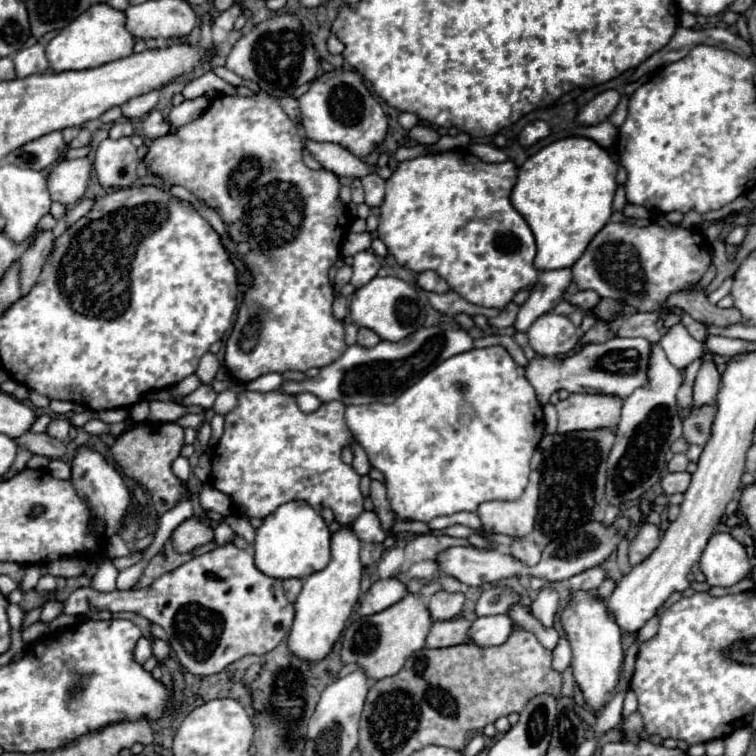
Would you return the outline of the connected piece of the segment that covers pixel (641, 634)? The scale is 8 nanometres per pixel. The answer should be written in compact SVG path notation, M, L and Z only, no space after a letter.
M652 617L638 633L636 633L636 641L638 643L644 643L644 641L650 641L658 631L658 617Z

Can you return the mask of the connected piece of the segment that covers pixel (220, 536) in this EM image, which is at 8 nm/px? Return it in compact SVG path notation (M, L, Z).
M220 523L220 525L214 529L214 533L216 533L214 541L216 541L218 545L228 545L228 543L232 543L232 541L236 539L236 533L234 533L226 523Z

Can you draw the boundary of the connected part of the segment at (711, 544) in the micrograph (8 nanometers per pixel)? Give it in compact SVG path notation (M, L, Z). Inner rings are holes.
M714 533L700 557L708 585L732 587L750 575L746 549L730 533Z

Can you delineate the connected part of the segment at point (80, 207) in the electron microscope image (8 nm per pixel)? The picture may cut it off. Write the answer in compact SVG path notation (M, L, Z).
M83 198L76 203L75 206L66 214L68 226L74 224L78 219L86 215L86 213L88 213L92 208L93 204L94 200L88 198Z

